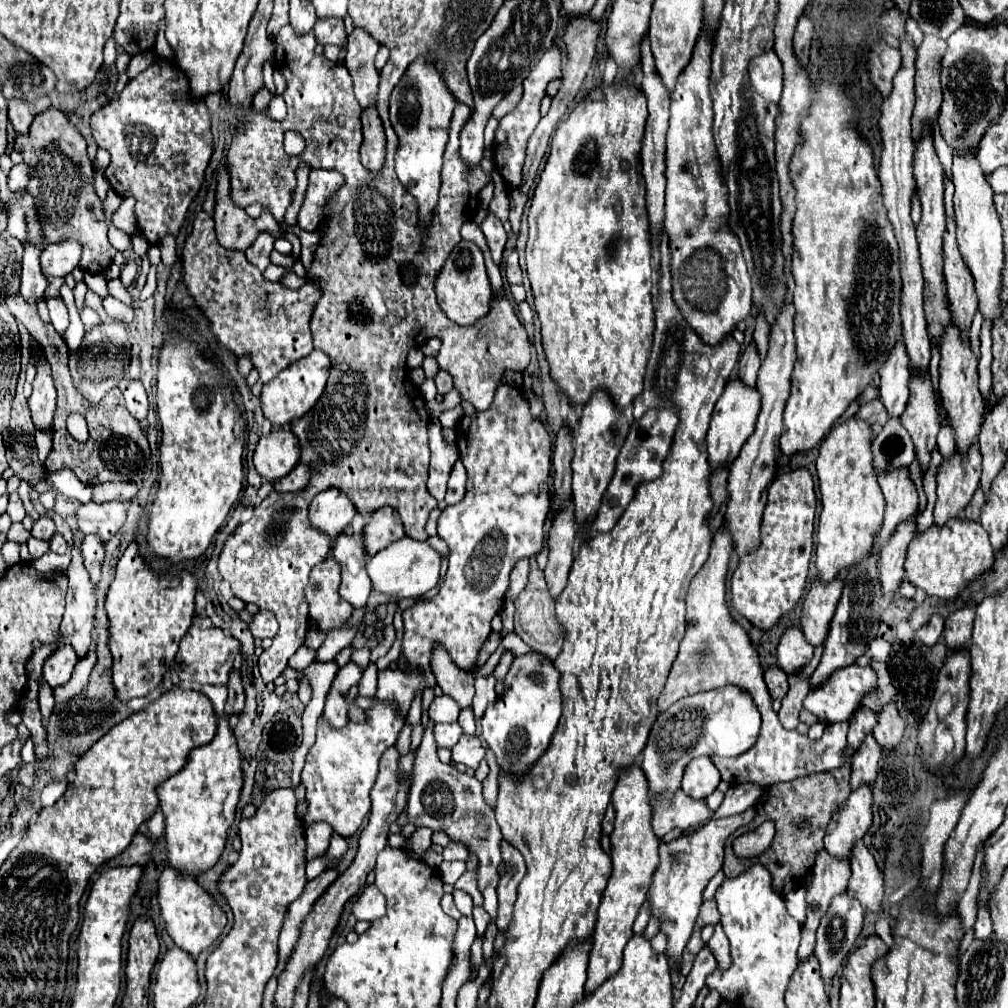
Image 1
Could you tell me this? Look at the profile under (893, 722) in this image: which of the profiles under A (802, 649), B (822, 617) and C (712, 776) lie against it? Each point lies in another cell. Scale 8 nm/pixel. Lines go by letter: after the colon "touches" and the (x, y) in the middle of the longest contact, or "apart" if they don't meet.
A: apart
B: apart
C: apart

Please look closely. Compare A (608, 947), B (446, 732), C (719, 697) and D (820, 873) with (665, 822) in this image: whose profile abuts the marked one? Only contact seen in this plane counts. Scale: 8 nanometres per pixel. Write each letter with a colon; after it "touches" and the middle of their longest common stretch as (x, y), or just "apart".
A: touches (651, 825)
B: apart
C: touches (671, 801)
D: apart

